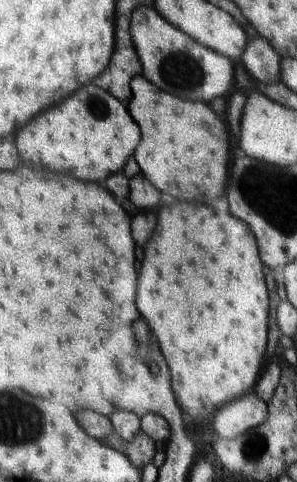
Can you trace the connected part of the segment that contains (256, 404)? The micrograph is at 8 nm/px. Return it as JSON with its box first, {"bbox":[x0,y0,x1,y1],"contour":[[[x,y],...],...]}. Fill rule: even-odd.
{"bbox":[213,392,267,439],"contour":[[[254,392],[221,406],[215,413],[213,427],[222,439],[236,439],[267,420],[267,404]]]}

